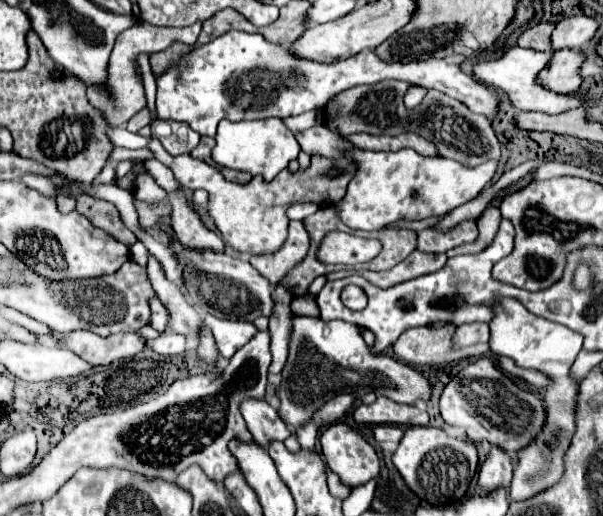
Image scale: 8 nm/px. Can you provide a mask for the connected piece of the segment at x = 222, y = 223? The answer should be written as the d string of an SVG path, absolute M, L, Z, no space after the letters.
M151 136L148 148L155 154L155 159L161 160L173 170L181 186L191 188L191 190L205 190L209 194L207 210L211 218L215 220L227 246L241 254L275 252L287 238L287 224L289 224L287 208L297 202L315 202L321 206L331 206L343 200L343 194L347 192L347 186L357 170L357 162L347 152L341 154L339 158L311 156L311 164L305 170L291 172L287 168L279 172L271 182L265 182L263 178L253 178L249 184L241 186L241 184L225 180L225 176L217 168L201 160L195 160L189 154L169 156L154 136Z

